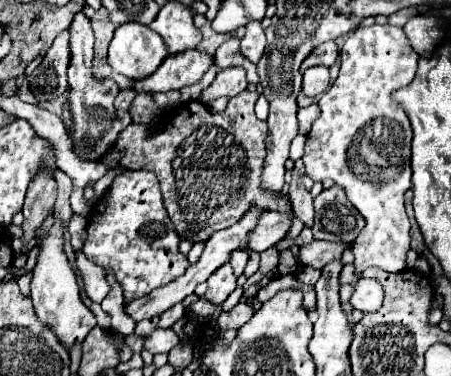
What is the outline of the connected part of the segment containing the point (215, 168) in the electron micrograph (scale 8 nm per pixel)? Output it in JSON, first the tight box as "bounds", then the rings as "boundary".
{"bounds":[116,91,292,243],"boundary":[[[242,91],[240,95],[232,97],[228,101],[228,107],[222,113],[210,111],[200,101],[192,101],[186,105],[180,105],[180,109],[170,111],[158,127],[154,127],[154,133],[150,133],[148,125],[128,125],[116,139],[116,149],[124,149],[126,155],[122,157],[122,165],[126,169],[150,169],[156,173],[164,197],[164,207],[172,219],[172,225],[176,233],[192,243],[208,241],[216,231],[226,229],[240,221],[240,217],[252,207],[262,205],[266,209],[276,211],[292,211],[288,197],[282,197],[280,193],[272,195],[260,189],[260,175],[262,165],[266,157],[266,135],[268,127],[264,121],[260,121],[254,115],[254,103],[258,99],[258,93]]]}

